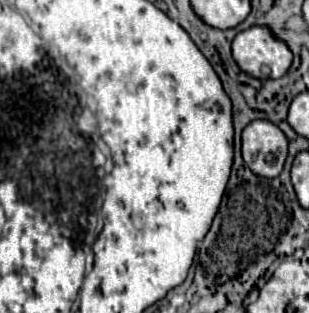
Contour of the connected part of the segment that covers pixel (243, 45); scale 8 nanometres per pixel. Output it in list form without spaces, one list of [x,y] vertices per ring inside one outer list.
[[[264,27],[240,31],[232,41],[232,57],[254,79],[278,79],[292,63],[290,49]]]

